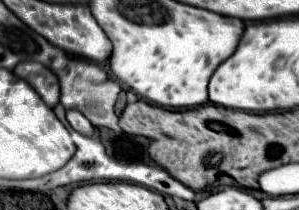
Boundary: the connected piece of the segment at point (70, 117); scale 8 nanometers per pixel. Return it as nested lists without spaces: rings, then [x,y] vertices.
[[[68,110],[68,112],[66,112],[66,120],[70,122],[70,126],[72,126],[76,132],[80,132],[80,134],[84,134],[84,136],[92,136],[92,124],[90,124],[90,120],[88,120],[82,112],[78,112],[78,110]]]

